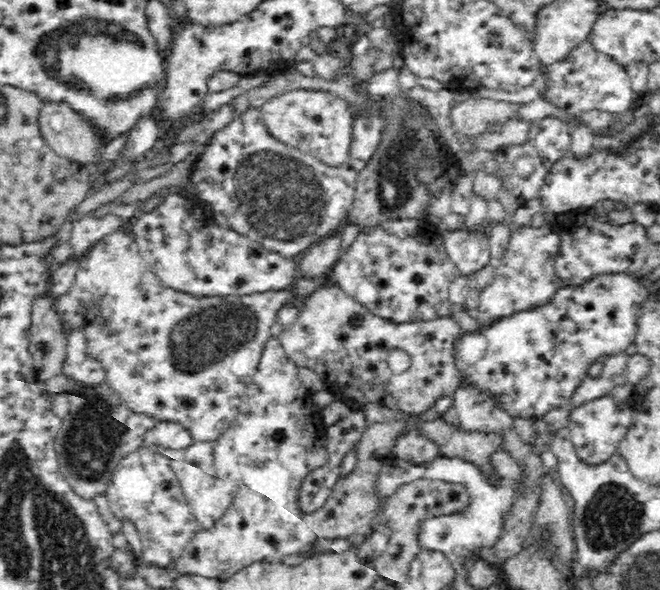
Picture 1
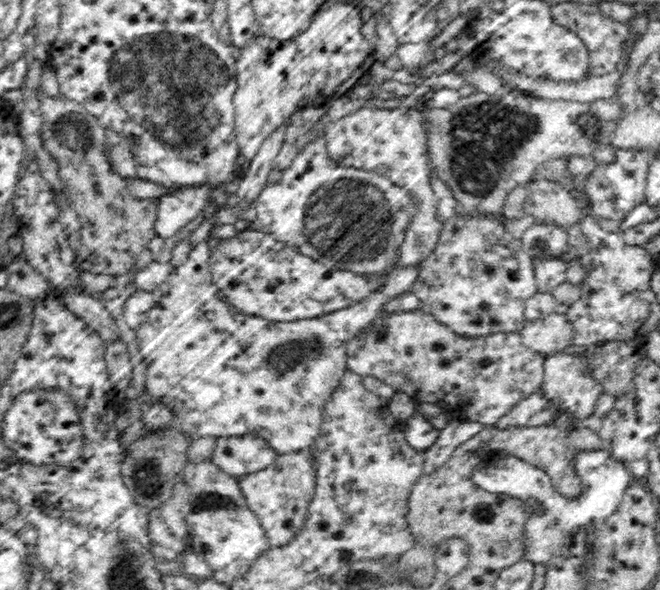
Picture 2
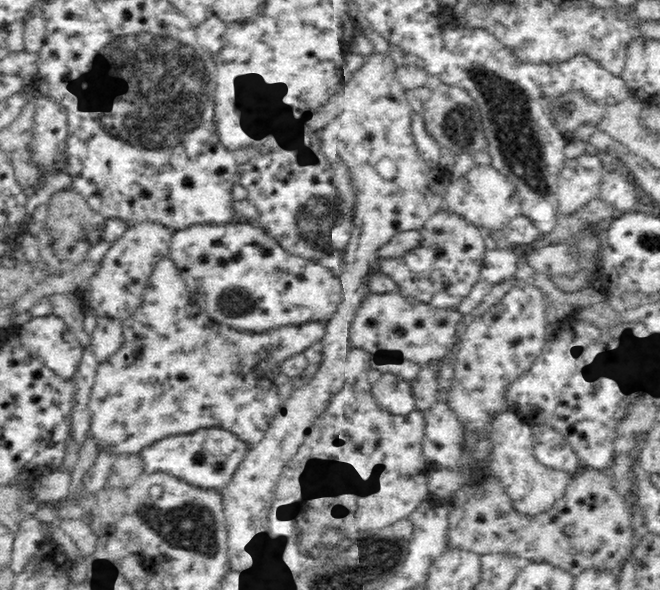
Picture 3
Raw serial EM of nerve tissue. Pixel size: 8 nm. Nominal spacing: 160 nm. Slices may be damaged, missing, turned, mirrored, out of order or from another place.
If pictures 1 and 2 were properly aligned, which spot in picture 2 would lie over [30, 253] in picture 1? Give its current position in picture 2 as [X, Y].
[111, 283]

